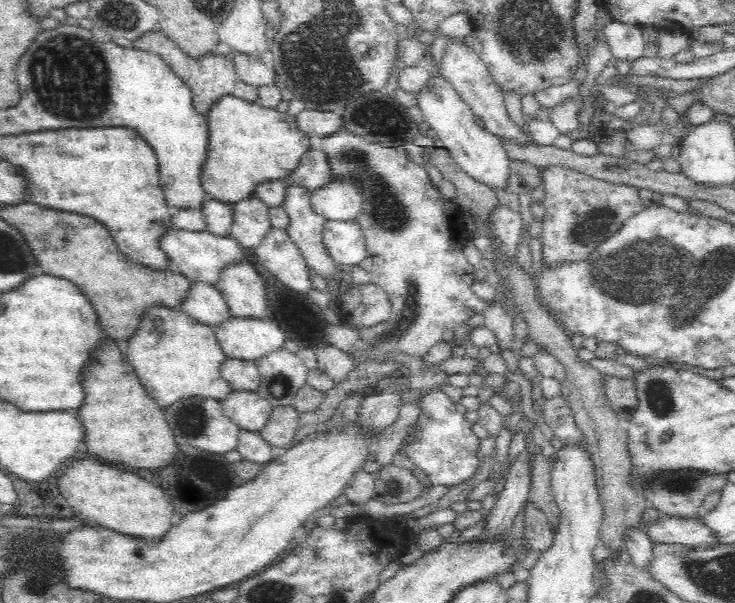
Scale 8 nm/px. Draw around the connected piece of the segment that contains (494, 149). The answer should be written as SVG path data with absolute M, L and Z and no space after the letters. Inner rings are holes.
M441 76L431 78L428 88L422 90L422 94L417 96L418 108L423 112L426 124L434 130L439 138L439 145L445 148L453 161L470 177L473 181L488 187L490 191L496 193L498 198L510 198L510 169L513 159L509 157L504 144L500 139L488 133L486 129L476 124L472 109L461 101L452 88L443 81Z

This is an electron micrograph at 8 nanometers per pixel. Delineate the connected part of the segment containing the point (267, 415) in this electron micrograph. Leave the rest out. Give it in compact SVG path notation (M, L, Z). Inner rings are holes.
M232 391L226 401L221 402L224 416L227 416L241 430L260 434L271 420L273 406L257 392Z

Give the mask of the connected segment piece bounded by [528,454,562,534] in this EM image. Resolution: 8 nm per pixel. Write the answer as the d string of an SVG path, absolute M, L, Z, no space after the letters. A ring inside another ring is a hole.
M538 454L532 470L532 483L529 491L529 501L545 515L548 525L554 534L562 524L562 514L555 500L550 481L551 466L546 459Z

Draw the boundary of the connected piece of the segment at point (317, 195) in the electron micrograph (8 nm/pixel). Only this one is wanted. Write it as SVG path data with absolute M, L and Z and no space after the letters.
M330 181L324 189L311 194L311 207L314 212L328 221L352 221L360 210L360 195L348 184L336 184Z

